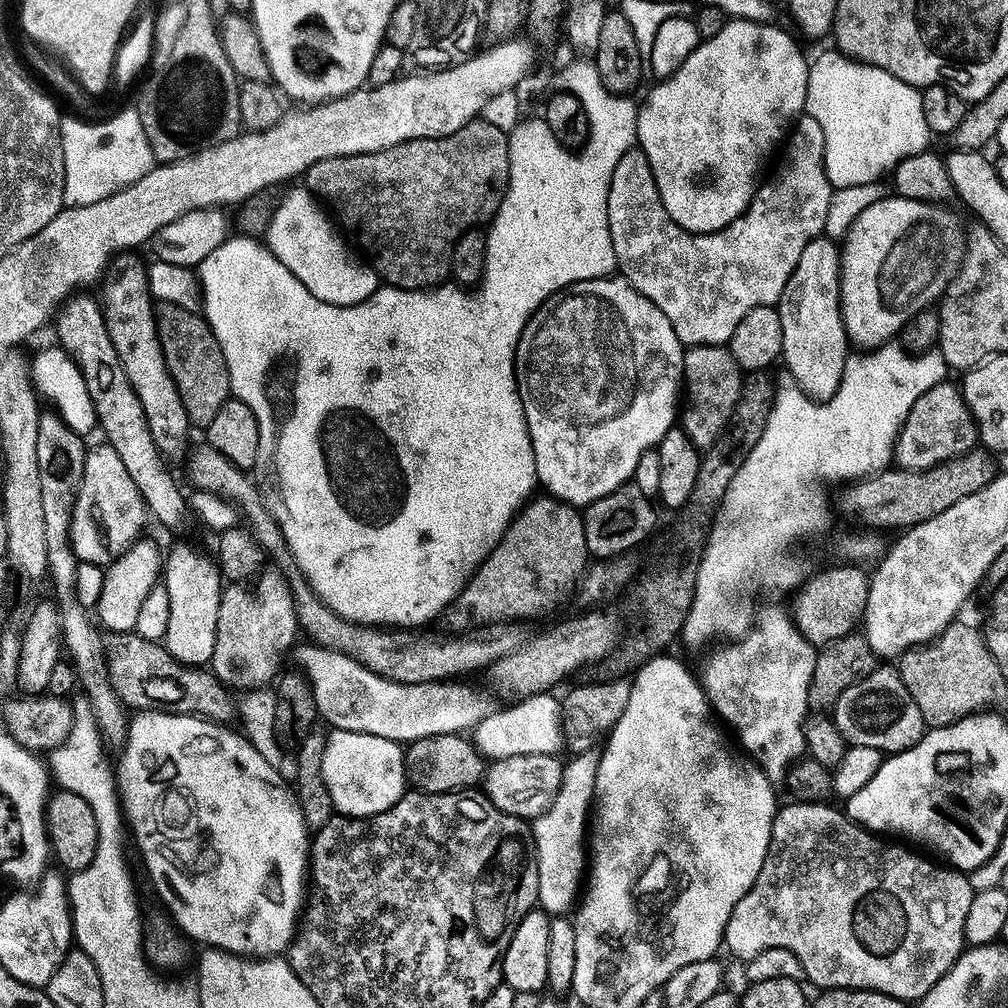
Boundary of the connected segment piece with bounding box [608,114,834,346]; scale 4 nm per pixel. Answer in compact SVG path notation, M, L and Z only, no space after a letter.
M801 115L787 137L787 144L780 169L773 174L772 180L765 179L757 187L748 209L717 232L687 232L674 222L674 218L670 218L670 214L666 214L650 162L639 147L632 147L622 154L622 158L618 158L608 191L608 225L616 267L623 279L650 298L650 302L654 302L654 306L670 318L670 326L674 326L674 334L678 334L681 344L727 345L734 334L734 326L746 318L751 308L775 305L779 301L794 266L798 266L798 258L802 258L802 250L806 250L812 239L823 233L826 210L830 210L834 189L826 178L826 138L822 134L822 126L818 126L812 116Z

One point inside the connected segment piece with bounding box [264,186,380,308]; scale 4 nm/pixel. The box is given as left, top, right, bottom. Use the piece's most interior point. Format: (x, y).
(300, 234)

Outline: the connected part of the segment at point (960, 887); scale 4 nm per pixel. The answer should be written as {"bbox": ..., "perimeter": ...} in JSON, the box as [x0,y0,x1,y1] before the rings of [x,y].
{"bbox":[722,802,974,1002],"perimeter":[[[803,802],[804,804],[788,804],[777,811],[772,823],[772,837],[770,846],[766,850],[766,862],[762,862],[762,870],[758,870],[758,878],[754,878],[754,886],[742,894],[742,902],[734,906],[730,918],[724,927],[722,941],[725,949],[729,948],[740,962],[747,962],[756,955],[771,947],[782,947],[790,950],[802,964],[804,980],[807,983],[817,984],[817,989],[831,990],[833,988],[869,988],[872,992],[885,992],[905,1002],[918,1002],[942,977],[948,973],[950,966],[954,966],[957,958],[966,951],[964,927],[966,914],[970,914],[970,902],[974,895],[974,887],[965,873],[951,867],[939,868],[931,864],[924,856],[911,852],[900,842],[887,844],[887,839],[877,833],[869,832],[861,824],[855,824],[843,811],[831,808],[828,802]]]}

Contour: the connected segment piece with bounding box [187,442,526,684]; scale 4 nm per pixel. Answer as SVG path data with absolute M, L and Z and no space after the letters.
M207 442L189 451L188 476L193 480L197 489L208 494L217 492L220 498L231 502L238 509L239 515L248 516L247 527L250 529L251 539L257 540L269 557L276 559L275 567L283 572L292 587L296 623L299 631L304 632L309 641L320 648L329 648L335 652L346 654L354 658L362 666L366 666L374 674L385 676L396 684L435 684L448 682L453 678L462 678L466 672L474 672L478 668L487 669L498 658L511 652L517 652L520 645L525 643L526 635L516 622L494 624L477 631L475 634L447 634L448 636L430 636L418 634L416 630L397 630L392 626L373 626L357 624L339 616L325 600L308 585L304 573L300 571L292 558L292 551L284 540L280 524L276 521L273 509L264 505L256 484L251 480L245 469L234 466L214 446Z

